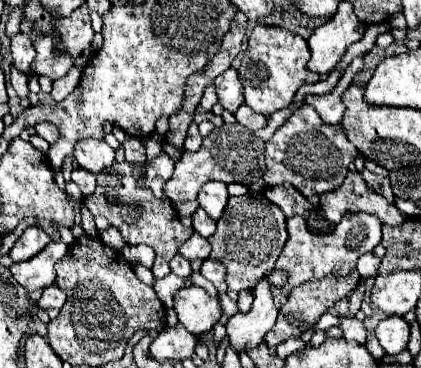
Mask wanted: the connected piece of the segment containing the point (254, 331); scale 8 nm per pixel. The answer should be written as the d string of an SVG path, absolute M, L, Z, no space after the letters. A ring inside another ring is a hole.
M271 270L267 278L263 278L255 288L255 300L247 314L235 314L227 322L227 336L231 346L237 352L245 352L247 348L257 348L265 334L273 328L277 320L277 306L273 304L269 284L285 284L287 274L281 270Z

